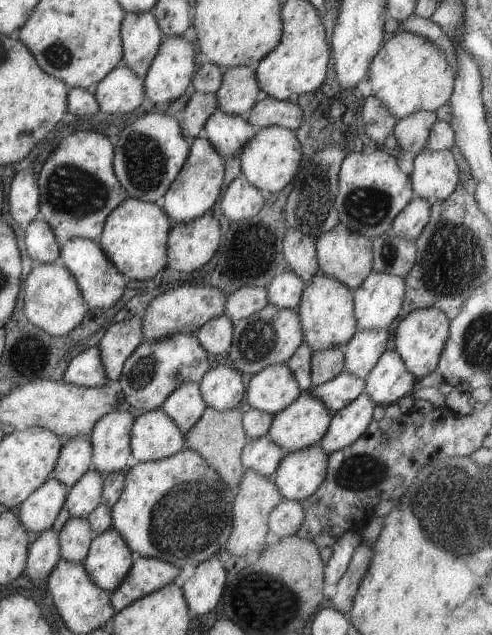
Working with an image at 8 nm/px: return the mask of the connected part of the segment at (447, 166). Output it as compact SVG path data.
M423 148L413 158L413 169L408 176L414 196L422 197L429 203L435 200L444 200L462 180L458 166L449 150L430 151L428 148Z

